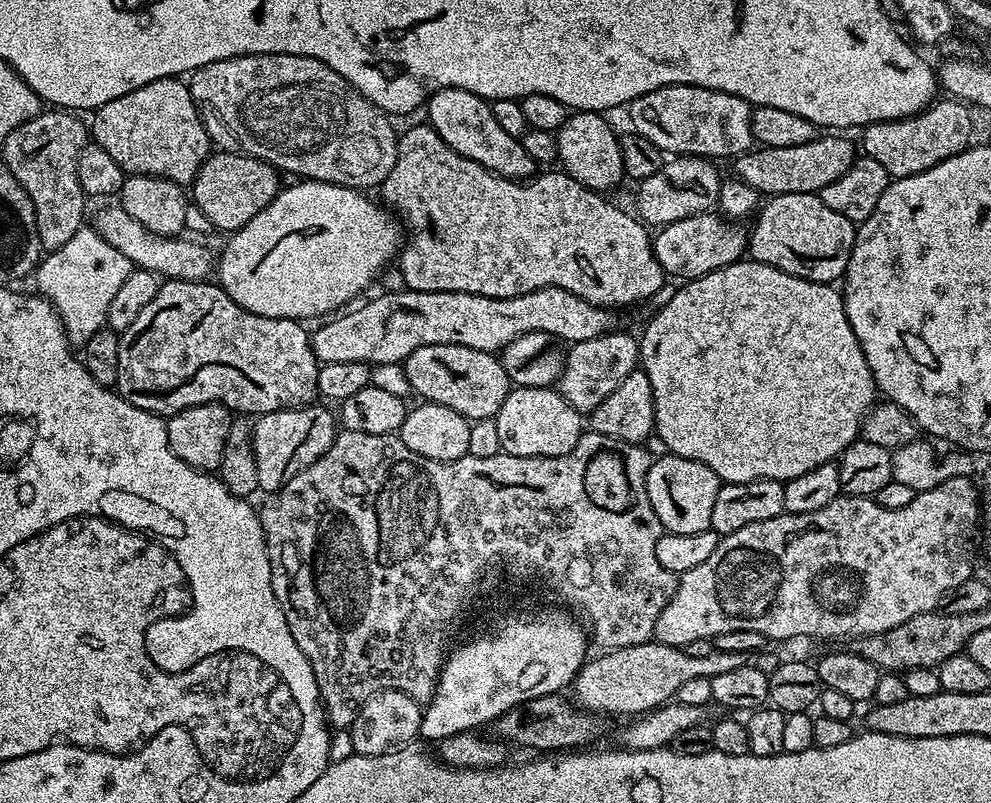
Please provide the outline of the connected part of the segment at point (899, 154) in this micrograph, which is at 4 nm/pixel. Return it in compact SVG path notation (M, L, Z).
M937 98L913 116L904 116L901 120L879 120L863 129L863 155L879 162L892 180L922 174L922 170L930 170L930 166L938 166L938 162L944 162L946 158L969 148L974 140L972 112L969 105L955 98Z

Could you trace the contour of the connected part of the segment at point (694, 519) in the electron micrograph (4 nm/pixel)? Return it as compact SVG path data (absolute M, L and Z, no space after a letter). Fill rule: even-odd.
M671 454L656 456L646 474L646 494L654 514L658 514L665 532L674 534L698 534L711 529L710 514L714 510L714 498L722 481L710 466Z

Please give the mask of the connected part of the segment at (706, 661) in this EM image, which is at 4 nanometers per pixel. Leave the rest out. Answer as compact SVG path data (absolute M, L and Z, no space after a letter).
M657 640L638 646L611 649L602 656L585 661L572 683L575 701L594 714L612 712L634 716L659 708L671 701L677 688L688 679L698 677L714 678L729 670L736 670L744 663L741 652L724 652L713 649L706 658L691 657L683 648L672 647Z

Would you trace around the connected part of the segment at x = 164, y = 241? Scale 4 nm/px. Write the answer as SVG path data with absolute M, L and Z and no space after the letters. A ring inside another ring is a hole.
M112 202L109 208L104 208L93 220L90 220L91 227L118 254L122 254L128 259L129 265L136 268L144 268L148 272L155 272L161 278L169 280L202 280L207 281L208 276L208 248L204 244L199 244L199 239L188 238L184 240L183 235L178 236L155 236L136 218L126 214L126 210L120 207L119 203Z

